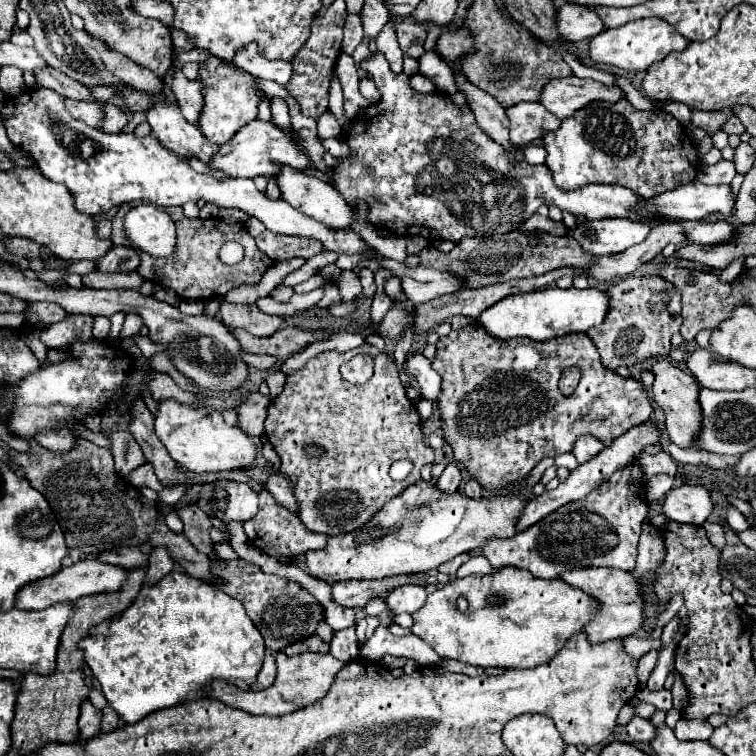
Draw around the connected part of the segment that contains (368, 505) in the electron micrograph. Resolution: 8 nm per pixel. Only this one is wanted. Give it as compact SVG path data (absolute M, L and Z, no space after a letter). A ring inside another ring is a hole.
M363 343L361 347L339 353L339 351L323 351L309 359L299 371L293 375L287 375L285 389L269 407L269 415L265 419L265 435L275 447L279 459L281 459L281 471L291 481L293 493L299 503L299 519L309 531L325 533L325 535L343 535L349 531L359 529L375 511L379 511L385 501L399 495L403 489L407 489L411 483L419 481L419 469L425 463L433 463L435 455L433 449L425 445L423 433L421 433L421 419L417 415L415 405L407 399L405 387L399 381L399 375L395 371L393 357L377 351L369 343ZM353 355L371 355L375 361L375 373L373 377L363 385L351 385L345 381L339 373L339 367L351 359ZM315 443L325 447L325 455L321 459L309 459L303 453L303 445ZM409 459L413 461L413 471L403 481L393 481L389 475L389 467L399 461Z

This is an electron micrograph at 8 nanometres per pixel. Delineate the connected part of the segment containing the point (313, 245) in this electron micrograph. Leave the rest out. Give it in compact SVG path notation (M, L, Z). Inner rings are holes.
M263 231L259 237L255 237L257 247L267 253L273 261L289 261L293 257L309 259L317 253L321 253L325 247L321 241L309 239L309 237L297 237L297 235L279 235L271 231Z

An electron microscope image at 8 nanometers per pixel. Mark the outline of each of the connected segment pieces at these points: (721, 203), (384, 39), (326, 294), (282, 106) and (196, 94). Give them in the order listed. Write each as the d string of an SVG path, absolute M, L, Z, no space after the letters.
M693 181L651 199L643 213L655 213L667 219L701 219L711 213L729 215L733 205L735 193L731 185L703 185Z
M387 23L383 27L383 31L377 35L375 43L377 43L377 49L387 57L387 61L391 65L391 71L401 73L403 71L403 51L401 51L401 47L397 43L395 31L391 29L391 23Z
M327 281L321 289L323 289L323 299L315 305L315 309L323 309L323 307L327 307L327 305L339 303L339 291L337 291L337 287L335 287L333 281Z
M271 97L271 111L273 111L273 121L275 121L279 127L283 127L283 129L289 129L289 127L291 127L289 109L287 109L285 99L281 99L281 97Z
M171 69L171 73L167 73L167 79L163 79L163 83L167 83L173 89L183 117L187 121L191 121L193 125L197 125L199 115L201 115L203 105L205 105L203 81L189 81L181 73L181 69Z

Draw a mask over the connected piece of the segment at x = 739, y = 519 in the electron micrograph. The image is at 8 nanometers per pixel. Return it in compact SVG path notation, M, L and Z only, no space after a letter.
M727 505L727 513L725 513L725 517L727 517L727 523L729 523L735 531L745 531L745 529L749 527L749 523L747 523L745 517L741 515L741 511L735 509L735 505Z

